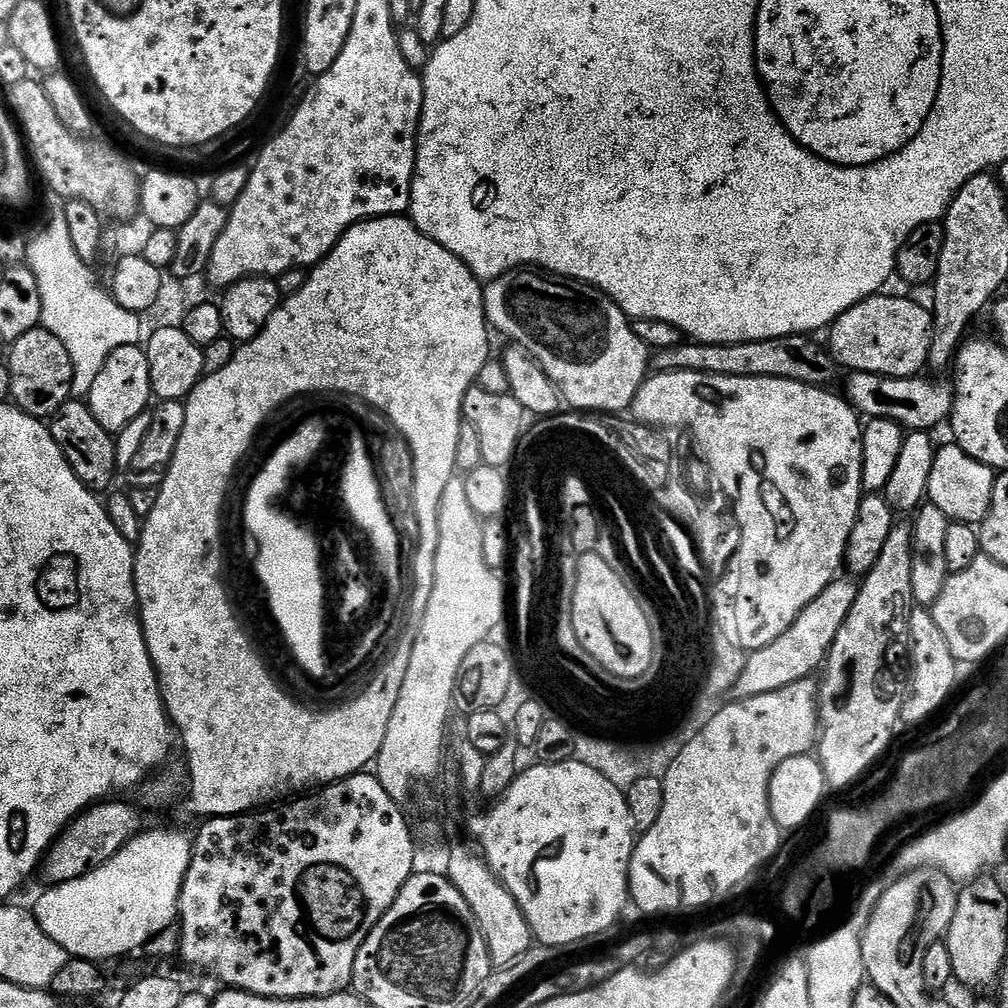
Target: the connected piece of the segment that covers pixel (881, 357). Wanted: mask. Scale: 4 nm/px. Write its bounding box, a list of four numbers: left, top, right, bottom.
[827,296,931,376]

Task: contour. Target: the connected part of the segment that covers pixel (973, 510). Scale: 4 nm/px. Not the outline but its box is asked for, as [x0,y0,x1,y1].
[926,442,993,526]

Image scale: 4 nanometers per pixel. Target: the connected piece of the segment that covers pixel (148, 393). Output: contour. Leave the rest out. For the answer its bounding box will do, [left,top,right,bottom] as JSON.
[86,344,153,434]

